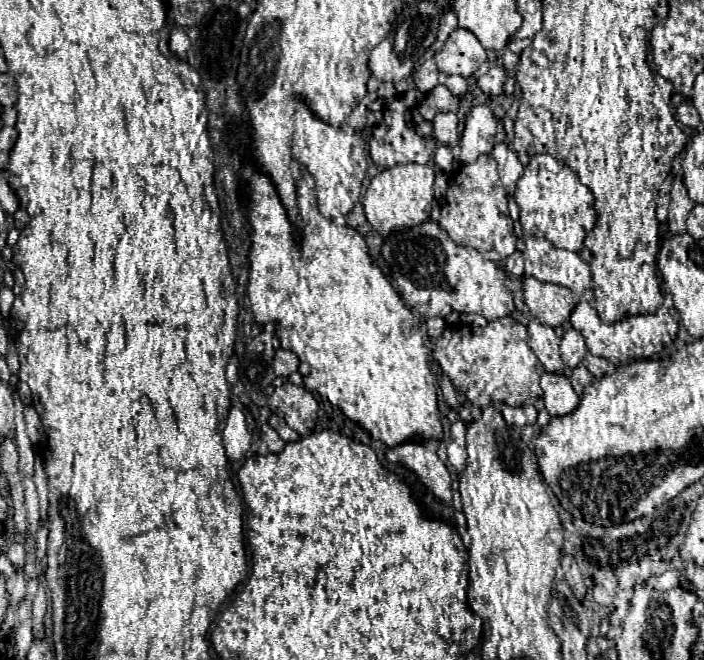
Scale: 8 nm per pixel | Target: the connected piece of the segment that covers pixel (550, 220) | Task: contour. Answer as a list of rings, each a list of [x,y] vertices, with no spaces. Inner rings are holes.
[[[534,155],[524,169],[524,175],[516,183],[514,201],[520,207],[520,223],[524,235],[544,237],[560,249],[580,251],[586,235],[596,225],[594,195],[580,183],[578,175],[552,155]]]

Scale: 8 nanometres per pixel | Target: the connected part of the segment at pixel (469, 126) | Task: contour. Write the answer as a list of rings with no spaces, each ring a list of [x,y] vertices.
[[[478,105],[470,111],[466,119],[466,127],[460,141],[460,161],[472,163],[478,155],[490,153],[494,147],[494,131],[496,131],[496,119],[492,111],[484,105]]]

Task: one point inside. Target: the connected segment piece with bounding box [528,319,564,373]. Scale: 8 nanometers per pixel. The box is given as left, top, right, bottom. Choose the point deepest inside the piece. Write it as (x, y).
(543, 342)

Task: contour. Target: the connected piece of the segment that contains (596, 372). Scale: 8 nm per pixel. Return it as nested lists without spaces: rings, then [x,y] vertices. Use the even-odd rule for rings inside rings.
[[[586,355],[584,357],[584,361],[582,361],[582,365],[596,377],[596,379],[600,379],[604,373],[606,373],[606,367],[608,367],[608,361],[606,359],[602,359],[602,357],[594,357],[594,355]]]

